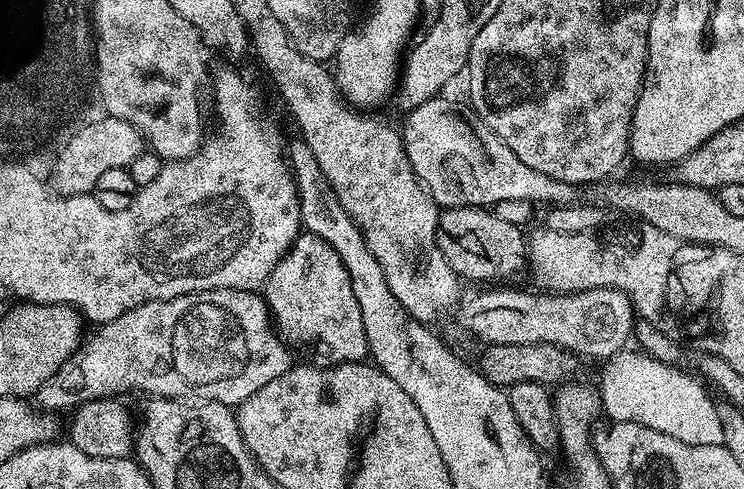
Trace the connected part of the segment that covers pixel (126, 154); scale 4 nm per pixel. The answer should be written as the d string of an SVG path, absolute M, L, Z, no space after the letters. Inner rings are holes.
M105 115L104 118L105 124L93 126L89 131L85 129L81 136L70 138L68 153L55 153L56 169L52 172L51 183L61 196L82 196L91 193L94 182L98 182L98 177L105 170L127 168L128 164L145 151L144 137L134 126L130 126L130 122L122 122L122 118L110 115Z

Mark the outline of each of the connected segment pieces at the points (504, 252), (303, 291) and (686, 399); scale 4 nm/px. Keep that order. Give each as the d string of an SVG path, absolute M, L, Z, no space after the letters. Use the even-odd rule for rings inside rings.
M487 207L444 208L440 212L436 241L446 262L465 281L508 282L515 272L526 268L526 236L521 225L496 218Z
M301 231L291 248L280 257L278 266L268 276L262 295L272 317L272 323L279 335L289 345L309 344L329 365L360 362L369 355L366 330L362 326L362 310L358 310L358 298L350 286L350 274L342 266L342 258L322 238Z
M628 351L617 352L603 365L604 373L598 383L600 407L609 421L638 422L650 426L650 430L670 434L678 442L690 442L690 446L724 443L720 409L715 403L712 405L709 389L695 375L687 376L681 367L658 362L645 352Z

